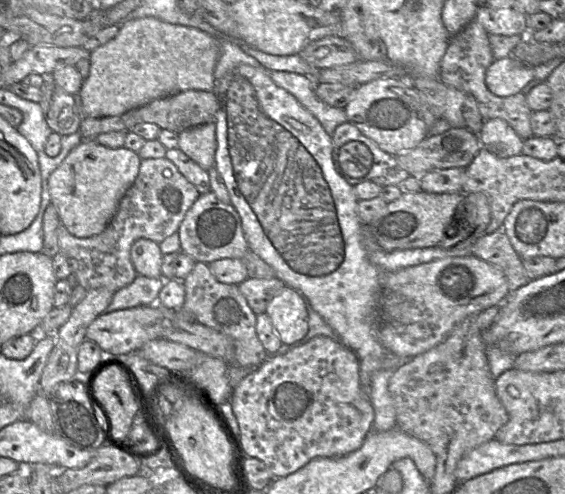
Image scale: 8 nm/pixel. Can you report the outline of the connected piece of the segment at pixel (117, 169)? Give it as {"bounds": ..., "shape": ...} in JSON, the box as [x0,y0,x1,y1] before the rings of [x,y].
{"bounds":[49,139,141,238],"shape":[[[95,139],[83,140],[71,150],[49,177],[51,203],[68,232],[78,238],[102,233],[137,178],[141,160],[137,152],[125,146],[113,149],[99,144]]]}

